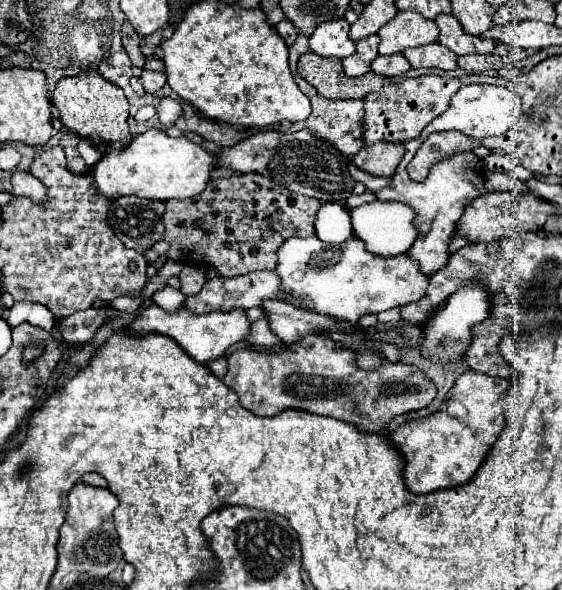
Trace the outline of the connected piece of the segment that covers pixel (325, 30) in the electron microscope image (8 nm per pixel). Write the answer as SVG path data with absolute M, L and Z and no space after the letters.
M331 20L317 26L317 30L309 36L309 48L317 56L323 58L345 58L355 52L355 44L347 36L349 22L347 20Z

